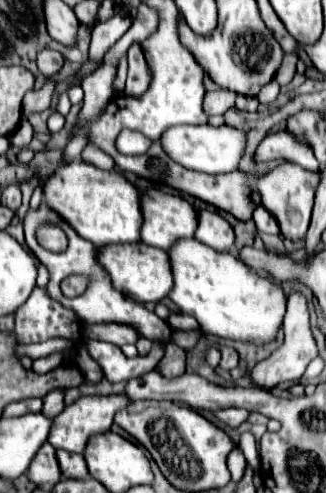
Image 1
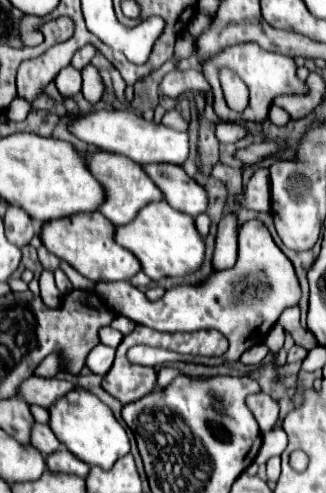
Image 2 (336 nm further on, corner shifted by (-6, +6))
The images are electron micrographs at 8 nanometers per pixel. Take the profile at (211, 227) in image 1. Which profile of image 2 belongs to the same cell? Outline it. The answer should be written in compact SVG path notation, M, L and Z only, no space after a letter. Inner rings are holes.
M146 164L144 170L152 180L156 180L156 186L164 192L166 202L184 214L190 214L196 218L198 214L204 214L208 210L208 194L206 190L196 184L182 166L176 164Z

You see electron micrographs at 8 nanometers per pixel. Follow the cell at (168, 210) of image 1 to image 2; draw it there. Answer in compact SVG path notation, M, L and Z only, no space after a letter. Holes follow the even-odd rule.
M96 152L96 154L88 154L88 164L92 174L100 180L100 184L106 190L106 200L100 208L100 212L116 226L124 226L128 222L132 222L138 214L138 210L142 210L144 206L152 204L152 202L162 202L164 194L160 192L160 188L150 180L150 176L144 172L144 168L136 162L132 162L130 158L124 158L122 154L114 154L114 152Z

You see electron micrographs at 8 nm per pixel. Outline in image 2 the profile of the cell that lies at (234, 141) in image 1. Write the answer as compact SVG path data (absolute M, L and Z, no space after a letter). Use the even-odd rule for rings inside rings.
M96 110L86 114L82 120L70 126L72 134L88 144L96 144L100 150L116 152L128 156L138 164L152 164L152 162L170 162L182 166L188 160L188 132L178 132L164 124L146 122L140 114L128 110Z

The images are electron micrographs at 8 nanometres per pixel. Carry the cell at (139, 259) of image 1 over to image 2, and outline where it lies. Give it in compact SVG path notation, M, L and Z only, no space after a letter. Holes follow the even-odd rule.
M86 212L80 216L68 216L64 220L50 220L48 224L42 226L40 232L44 246L52 254L66 260L70 266L74 266L84 278L92 280L94 284L130 280L142 270L138 258L130 250L120 246L114 240L114 236L116 236L116 226L100 212Z

